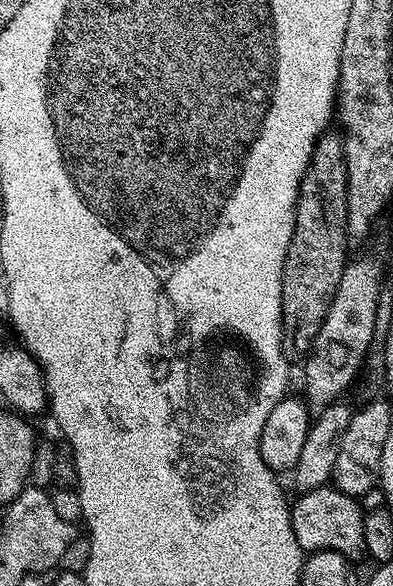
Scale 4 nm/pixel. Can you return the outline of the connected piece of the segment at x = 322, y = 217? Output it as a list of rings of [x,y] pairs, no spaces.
[[[322,132],[313,148],[299,186],[295,226],[285,255],[281,279],[281,349],[290,362],[308,356],[347,263],[347,166],[343,139],[334,132]]]

